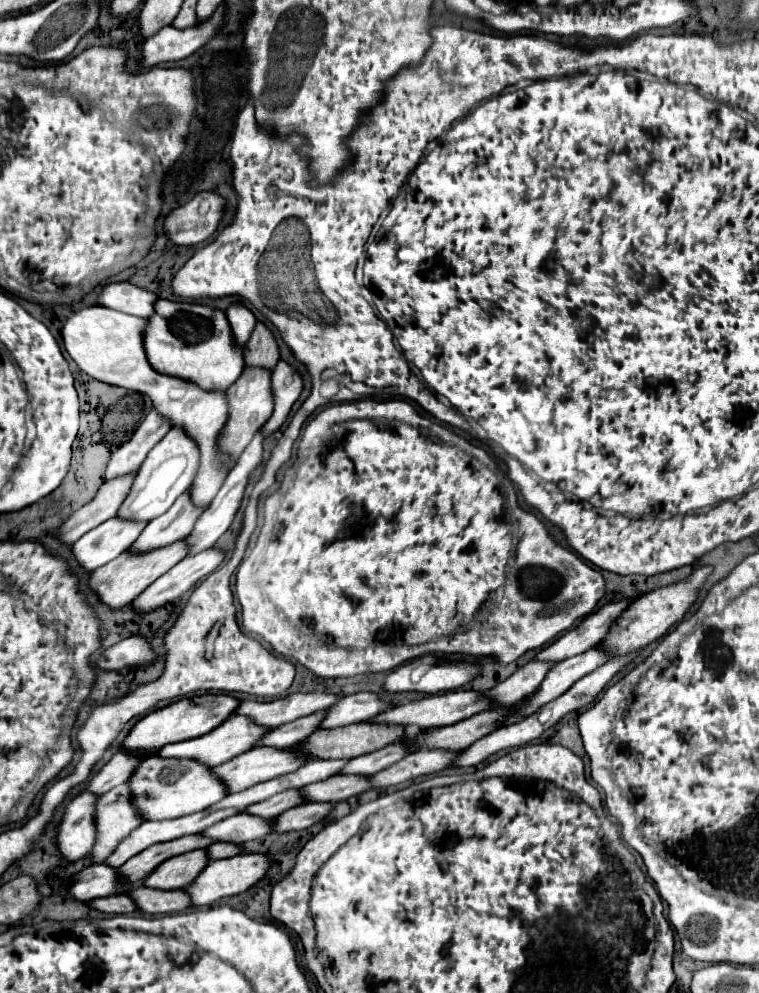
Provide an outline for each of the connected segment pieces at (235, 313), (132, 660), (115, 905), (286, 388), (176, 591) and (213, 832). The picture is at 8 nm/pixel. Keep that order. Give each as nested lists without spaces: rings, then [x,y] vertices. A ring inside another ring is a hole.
[[[236,304],[236,306],[228,308],[226,316],[228,316],[230,328],[232,328],[234,344],[236,344],[236,346],[246,346],[246,342],[248,342],[250,336],[252,336],[252,328],[256,326],[254,314],[252,314],[248,308],[244,308],[242,304]]]
[[[130,636],[104,650],[102,656],[96,660],[96,668],[110,672],[130,664],[148,664],[152,658],[154,654],[150,650],[150,644],[142,636]]]
[[[128,894],[96,898],[96,900],[90,900],[88,906],[98,912],[104,912],[104,914],[134,914],[136,912],[136,904],[132,902],[132,898]]]
[[[280,360],[276,364],[276,368],[272,370],[270,382],[272,382],[272,394],[274,394],[274,412],[266,420],[266,424],[262,426],[264,436],[274,434],[284,424],[292,404],[298,400],[298,396],[302,392],[300,374],[290,364],[286,364],[284,360]]]
[[[208,548],[208,550],[204,550],[196,556],[188,556],[188,558],[180,560],[164,576],[160,576],[156,582],[152,582],[132,602],[132,608],[140,614],[162,608],[164,604],[168,604],[168,602],[180,598],[182,594],[186,594],[204,576],[212,574],[222,560],[224,560],[224,552],[220,552],[216,548]]]
[[[236,814],[228,820],[220,820],[220,824],[212,824],[212,828],[204,828],[200,836],[216,840],[216,842],[232,842],[242,844],[248,840],[262,838],[272,832],[272,820],[250,816],[250,814]]]

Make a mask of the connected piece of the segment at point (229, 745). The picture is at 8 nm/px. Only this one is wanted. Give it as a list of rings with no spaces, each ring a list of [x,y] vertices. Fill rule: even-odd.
[[[232,714],[228,720],[224,720],[224,724],[220,724],[218,728],[214,728],[212,732],[204,734],[204,736],[198,736],[196,740],[184,740],[184,742],[176,742],[176,744],[168,744],[164,746],[158,756],[160,758],[186,758],[186,760],[196,760],[200,764],[206,764],[206,766],[218,766],[234,756],[238,756],[240,752],[248,752],[254,742],[258,738],[262,738],[264,734],[268,732],[268,728],[262,728],[262,726],[256,726],[252,724],[252,720],[248,720],[246,716],[238,716],[238,714]]]

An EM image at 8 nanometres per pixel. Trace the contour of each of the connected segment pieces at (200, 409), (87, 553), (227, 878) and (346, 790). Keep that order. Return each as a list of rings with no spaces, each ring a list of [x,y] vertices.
[[[88,306],[74,312],[68,318],[68,322],[62,328],[62,336],[64,336],[68,354],[80,366],[82,372],[92,376],[94,380],[146,394],[152,400],[154,408],[164,418],[168,418],[172,428],[182,428],[188,434],[188,438],[192,438],[198,444],[200,466],[192,480],[190,500],[194,506],[206,508],[226,478],[224,476],[226,468],[220,466],[224,464],[224,454],[218,450],[218,442],[216,442],[228,418],[226,392],[206,392],[182,378],[158,374],[148,364],[148,358],[142,346],[144,324],[146,320],[138,316],[116,312],[104,306]]]
[[[110,518],[108,522],[86,532],[72,546],[74,558],[84,570],[92,572],[126,552],[128,546],[140,536],[144,526],[144,522],[124,522],[118,518]]]
[[[240,854],[240,856],[232,856],[232,858],[224,858],[224,860],[212,860],[204,872],[200,872],[200,876],[196,876],[196,880],[186,888],[192,906],[208,906],[210,902],[216,902],[220,898],[226,896],[234,896],[234,894],[242,894],[246,892],[250,886],[254,886],[270,868],[270,858],[262,856],[262,854]]]
[[[330,776],[320,784],[308,784],[308,788],[302,788],[306,796],[304,802],[342,802],[364,790],[368,790],[366,776]]]

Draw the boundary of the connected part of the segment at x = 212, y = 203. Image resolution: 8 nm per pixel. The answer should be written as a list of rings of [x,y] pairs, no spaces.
[[[200,192],[188,204],[174,208],[162,220],[162,232],[176,246],[194,246],[210,240],[224,212],[224,198],[214,192]]]

